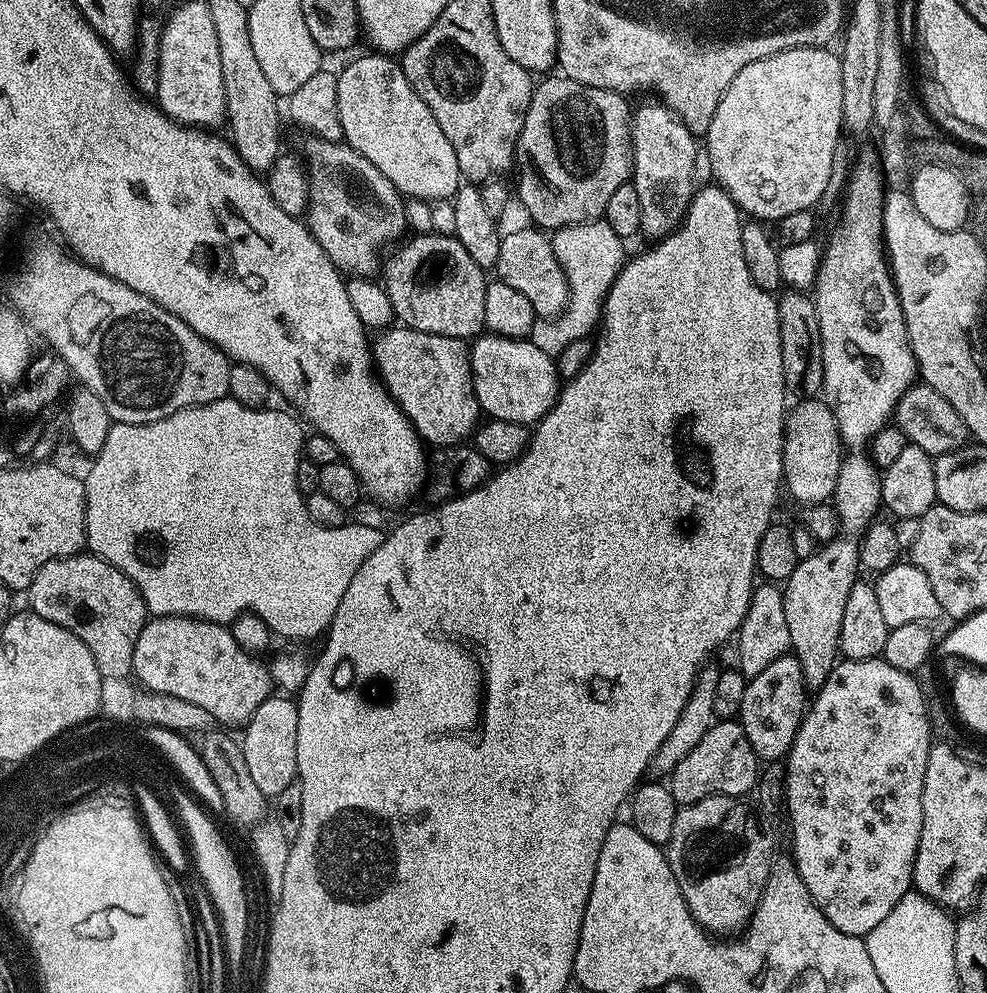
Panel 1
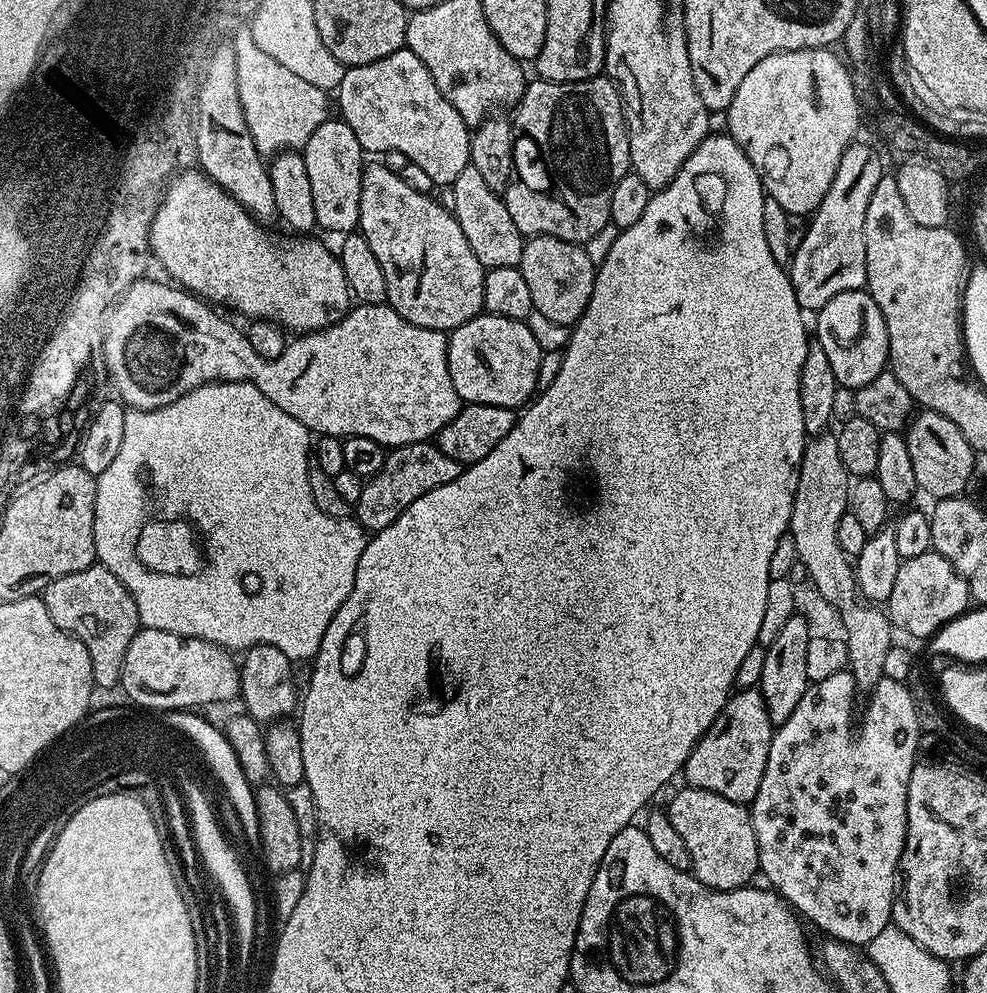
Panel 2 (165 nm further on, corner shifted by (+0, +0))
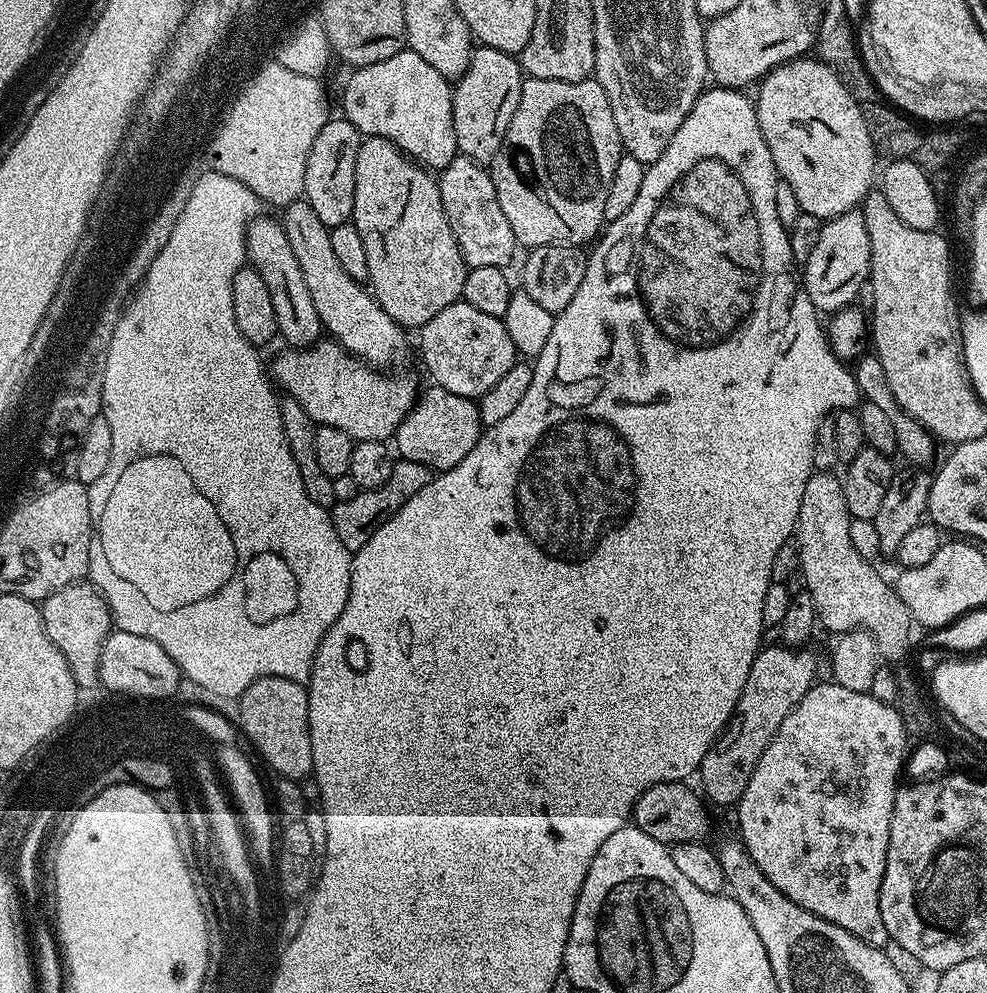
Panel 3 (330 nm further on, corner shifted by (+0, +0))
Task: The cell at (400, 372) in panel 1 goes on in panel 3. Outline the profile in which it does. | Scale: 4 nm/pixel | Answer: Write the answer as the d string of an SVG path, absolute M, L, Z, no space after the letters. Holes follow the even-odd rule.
M321 338L311 348L284 350L284 353L270 364L270 376L278 385L279 391L296 400L306 414L318 426L338 426L338 430L346 430L352 441L383 440L391 441L395 437L402 418L411 411L418 399L418 387L408 376L388 376L387 371L377 370L371 364L357 360L348 351L331 338Z

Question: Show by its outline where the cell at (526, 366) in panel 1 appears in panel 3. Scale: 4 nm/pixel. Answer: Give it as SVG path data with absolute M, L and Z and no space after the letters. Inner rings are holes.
M462 298L446 306L446 310L434 314L430 322L418 329L420 336L420 356L424 359L424 368L435 387L450 394L462 394L479 398L490 390L510 366L518 362L518 353L514 338L506 330L503 319L494 314L486 314L470 306Z

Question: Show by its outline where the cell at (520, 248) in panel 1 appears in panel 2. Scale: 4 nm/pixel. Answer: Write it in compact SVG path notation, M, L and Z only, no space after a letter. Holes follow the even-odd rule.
M533 236L525 239L519 269L522 278L526 278L535 311L550 318L550 322L565 326L571 326L580 319L590 302L597 270L597 265L592 263L581 245L553 236Z

